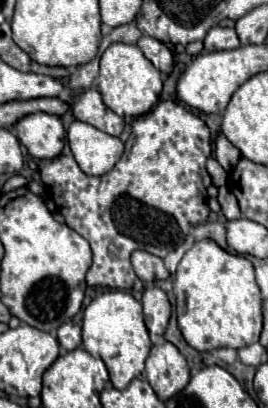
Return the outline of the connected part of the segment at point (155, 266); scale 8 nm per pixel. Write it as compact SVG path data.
M134 252L132 266L136 276L144 284L156 284L158 280L166 280L170 276L170 272L164 268L164 262L158 256L152 256L148 252Z

